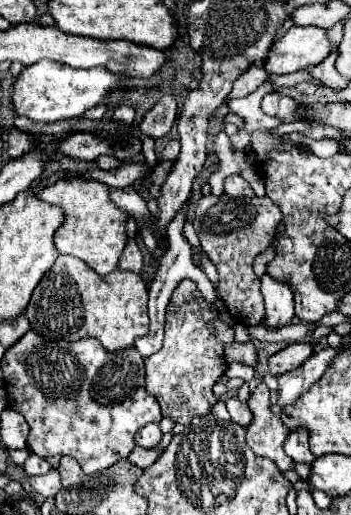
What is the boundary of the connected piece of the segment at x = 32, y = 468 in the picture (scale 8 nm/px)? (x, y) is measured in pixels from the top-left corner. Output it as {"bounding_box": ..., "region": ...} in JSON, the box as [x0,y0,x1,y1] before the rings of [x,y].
{"bounding_box":[23,453,53,475],"region":[[[31,453],[29,459],[23,463],[23,469],[25,469],[27,475],[43,475],[43,473],[47,473],[47,471],[53,469],[53,467],[51,467],[51,463],[49,463],[47,459]]]}

